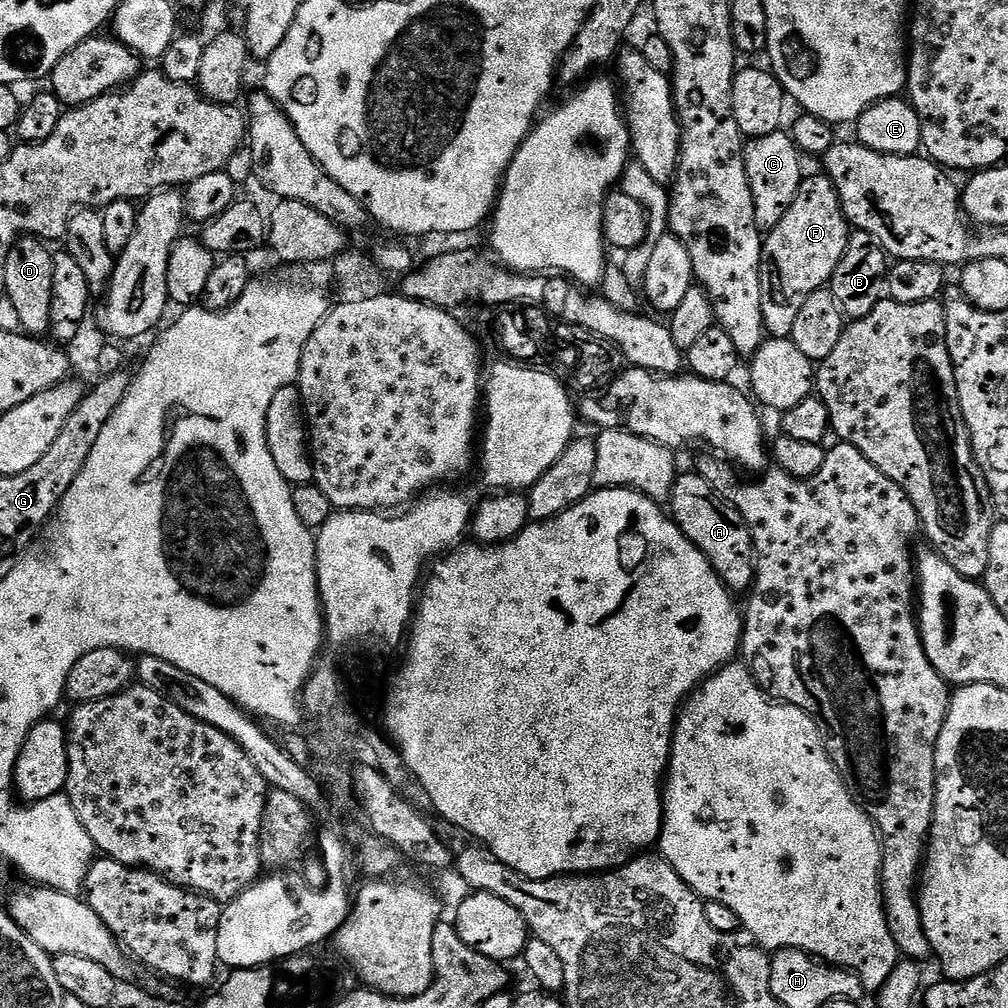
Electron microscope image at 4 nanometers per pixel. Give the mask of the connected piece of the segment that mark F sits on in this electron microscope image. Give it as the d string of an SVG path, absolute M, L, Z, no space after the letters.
M827 174L819 175L805 175L790 210L786 210L786 218L782 218L782 222L778 222L778 226L774 226L774 230L767 233L762 240L764 246L760 255L762 318L765 333L774 340L787 340L791 337L794 321L798 318L798 310L802 310L806 298L810 298L814 290L825 287L831 281L834 270L848 245L850 225L844 216L832 179Z

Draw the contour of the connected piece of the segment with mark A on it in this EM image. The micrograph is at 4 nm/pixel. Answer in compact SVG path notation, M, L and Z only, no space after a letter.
M695 470L677 475L672 483L670 493L670 515L676 525L702 550L702 554L710 562L710 566L718 574L718 578L733 594L747 593L752 586L752 579L756 577L756 561L752 554L752 539L750 530L744 525L742 514L734 505L727 504L723 498L702 478Z

